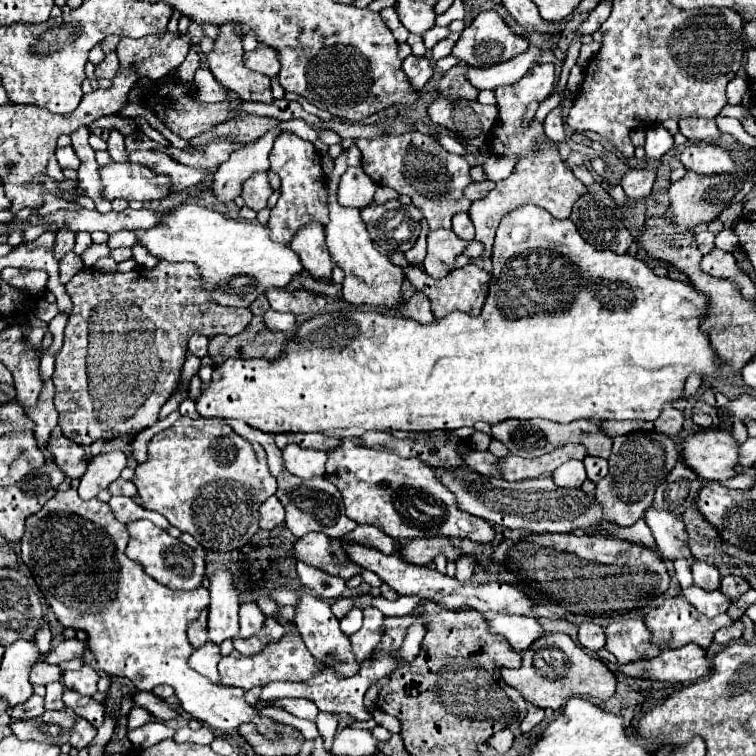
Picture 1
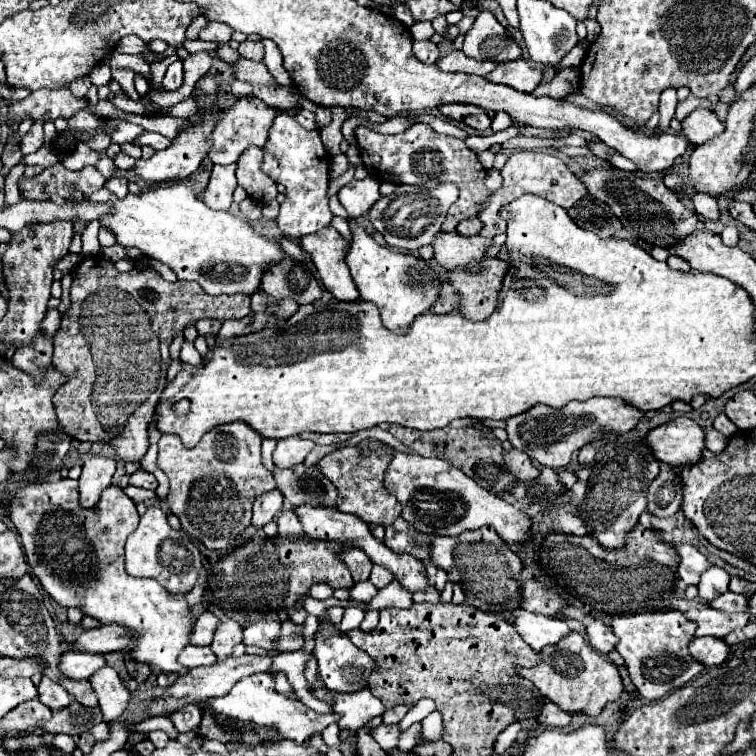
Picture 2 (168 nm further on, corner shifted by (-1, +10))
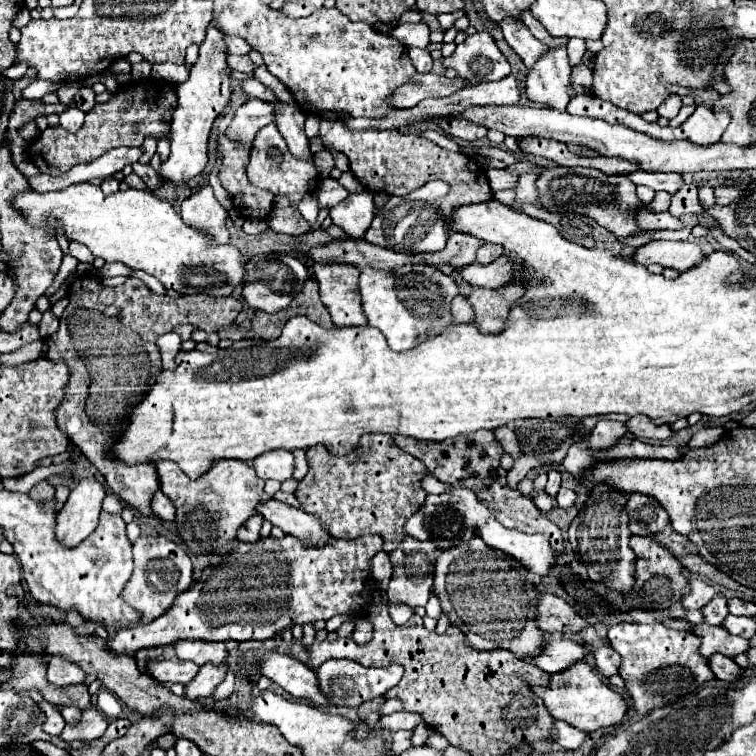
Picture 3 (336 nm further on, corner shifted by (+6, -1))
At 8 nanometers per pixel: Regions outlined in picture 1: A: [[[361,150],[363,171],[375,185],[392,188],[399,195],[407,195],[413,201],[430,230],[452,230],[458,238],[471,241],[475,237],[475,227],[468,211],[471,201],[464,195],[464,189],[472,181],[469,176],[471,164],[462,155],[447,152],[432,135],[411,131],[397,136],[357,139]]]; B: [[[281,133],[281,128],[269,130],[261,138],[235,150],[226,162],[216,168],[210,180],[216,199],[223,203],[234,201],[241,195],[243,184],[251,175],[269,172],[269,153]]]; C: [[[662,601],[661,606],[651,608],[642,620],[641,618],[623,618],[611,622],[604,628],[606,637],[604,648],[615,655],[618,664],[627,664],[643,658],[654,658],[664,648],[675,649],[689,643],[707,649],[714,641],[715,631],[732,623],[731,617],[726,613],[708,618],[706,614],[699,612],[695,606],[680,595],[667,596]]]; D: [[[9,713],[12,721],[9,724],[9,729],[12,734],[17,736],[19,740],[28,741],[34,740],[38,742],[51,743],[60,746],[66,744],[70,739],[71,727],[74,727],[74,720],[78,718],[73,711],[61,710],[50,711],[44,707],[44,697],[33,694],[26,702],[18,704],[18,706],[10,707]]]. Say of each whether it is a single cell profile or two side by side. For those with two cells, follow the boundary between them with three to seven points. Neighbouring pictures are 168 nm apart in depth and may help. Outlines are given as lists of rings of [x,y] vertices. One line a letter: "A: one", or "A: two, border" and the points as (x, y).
A: two, border (467, 211), (459, 211), (453, 216), (451, 219), (452, 228)
B: one
C: two, border (644, 619), (643, 623), (649, 632), (649, 639), (655, 644), (664, 647)
D: two, border (45, 711), (35, 717), (12, 719)

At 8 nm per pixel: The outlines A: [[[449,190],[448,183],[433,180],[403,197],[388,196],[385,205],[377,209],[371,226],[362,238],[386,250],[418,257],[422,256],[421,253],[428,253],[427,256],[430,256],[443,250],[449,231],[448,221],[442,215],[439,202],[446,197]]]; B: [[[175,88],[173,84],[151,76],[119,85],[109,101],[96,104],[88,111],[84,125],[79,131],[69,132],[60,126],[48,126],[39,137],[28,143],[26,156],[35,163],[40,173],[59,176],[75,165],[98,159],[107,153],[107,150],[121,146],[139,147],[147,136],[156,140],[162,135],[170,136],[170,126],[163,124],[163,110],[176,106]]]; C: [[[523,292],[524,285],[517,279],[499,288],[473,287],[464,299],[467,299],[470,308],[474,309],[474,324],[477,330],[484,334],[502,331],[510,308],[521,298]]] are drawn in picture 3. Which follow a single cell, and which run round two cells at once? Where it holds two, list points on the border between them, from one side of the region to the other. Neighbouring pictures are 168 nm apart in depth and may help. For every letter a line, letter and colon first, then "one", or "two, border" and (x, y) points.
A: one
B: one
C: one

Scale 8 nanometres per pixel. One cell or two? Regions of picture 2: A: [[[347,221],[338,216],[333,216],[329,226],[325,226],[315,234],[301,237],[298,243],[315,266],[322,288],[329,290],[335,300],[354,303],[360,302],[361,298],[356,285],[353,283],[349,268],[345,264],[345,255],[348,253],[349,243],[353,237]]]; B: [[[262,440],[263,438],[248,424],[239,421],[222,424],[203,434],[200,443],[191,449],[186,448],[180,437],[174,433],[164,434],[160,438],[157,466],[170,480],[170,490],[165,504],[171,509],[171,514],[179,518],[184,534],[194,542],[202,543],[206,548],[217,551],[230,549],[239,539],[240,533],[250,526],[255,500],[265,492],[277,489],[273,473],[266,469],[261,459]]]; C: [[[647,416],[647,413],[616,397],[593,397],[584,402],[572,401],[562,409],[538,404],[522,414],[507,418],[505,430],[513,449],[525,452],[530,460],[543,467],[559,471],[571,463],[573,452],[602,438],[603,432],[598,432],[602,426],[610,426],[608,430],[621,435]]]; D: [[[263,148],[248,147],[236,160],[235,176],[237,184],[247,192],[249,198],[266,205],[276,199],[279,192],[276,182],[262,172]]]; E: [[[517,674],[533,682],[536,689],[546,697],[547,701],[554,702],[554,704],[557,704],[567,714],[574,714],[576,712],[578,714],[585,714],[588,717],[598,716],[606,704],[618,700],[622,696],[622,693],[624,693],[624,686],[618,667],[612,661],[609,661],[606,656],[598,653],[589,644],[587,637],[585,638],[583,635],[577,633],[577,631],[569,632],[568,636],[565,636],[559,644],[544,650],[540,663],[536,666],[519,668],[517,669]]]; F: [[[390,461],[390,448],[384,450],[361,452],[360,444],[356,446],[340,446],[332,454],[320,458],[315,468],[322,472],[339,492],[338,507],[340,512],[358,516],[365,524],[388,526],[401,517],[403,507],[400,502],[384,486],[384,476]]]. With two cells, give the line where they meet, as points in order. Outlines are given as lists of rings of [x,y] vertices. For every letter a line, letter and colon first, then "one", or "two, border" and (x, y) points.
A: two, border (330, 225), (340, 234), (348, 243)
B: one
C: one
D: one
E: one
F: one

